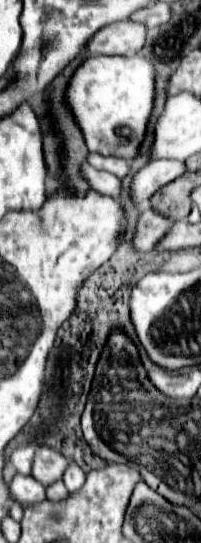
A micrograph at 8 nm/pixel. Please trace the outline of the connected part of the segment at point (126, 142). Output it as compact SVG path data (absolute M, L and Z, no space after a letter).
M90 56L70 76L64 98L90 152L134 158L152 110L154 66L140 56Z

